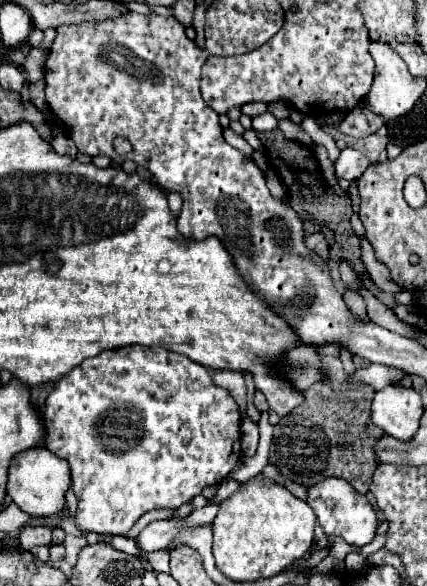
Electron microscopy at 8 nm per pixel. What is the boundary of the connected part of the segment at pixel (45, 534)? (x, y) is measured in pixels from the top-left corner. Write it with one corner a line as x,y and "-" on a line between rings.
23,526
19,534
19,546
23,550
31,550
37,546
51,544
51,528
47,526

